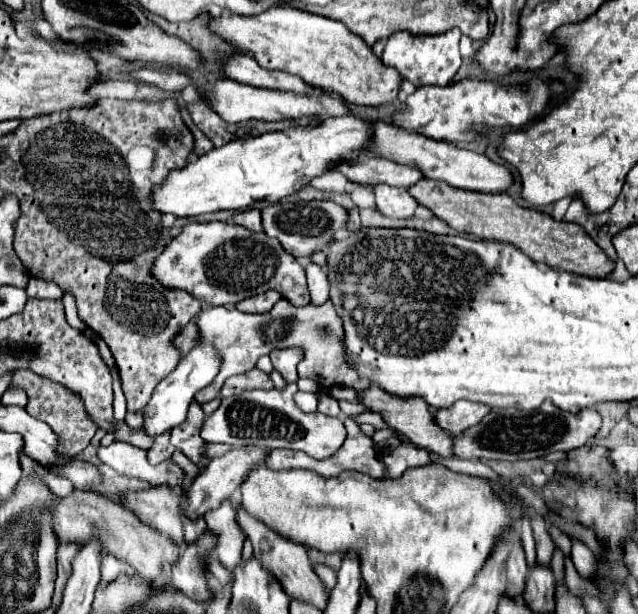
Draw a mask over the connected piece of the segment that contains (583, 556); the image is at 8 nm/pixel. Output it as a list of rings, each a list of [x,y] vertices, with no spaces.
[[[571,538],[571,558],[581,578],[591,578],[591,562],[595,562],[593,552],[579,538]]]

